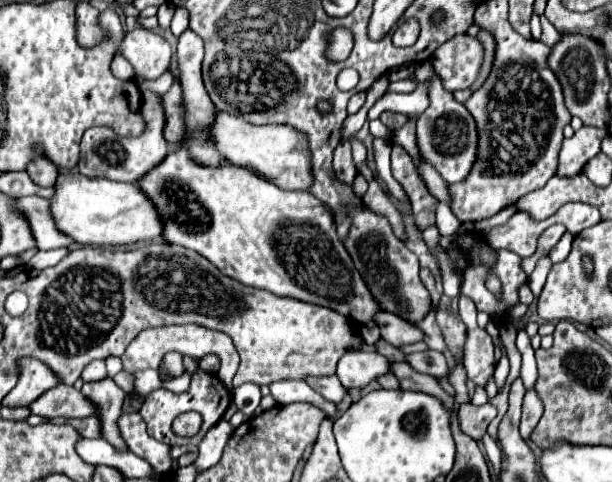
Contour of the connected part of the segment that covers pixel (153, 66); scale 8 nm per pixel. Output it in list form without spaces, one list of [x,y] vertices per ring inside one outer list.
[[[139,27],[125,33],[117,51],[131,61],[135,75],[141,79],[155,79],[169,69],[169,43],[149,29]]]

